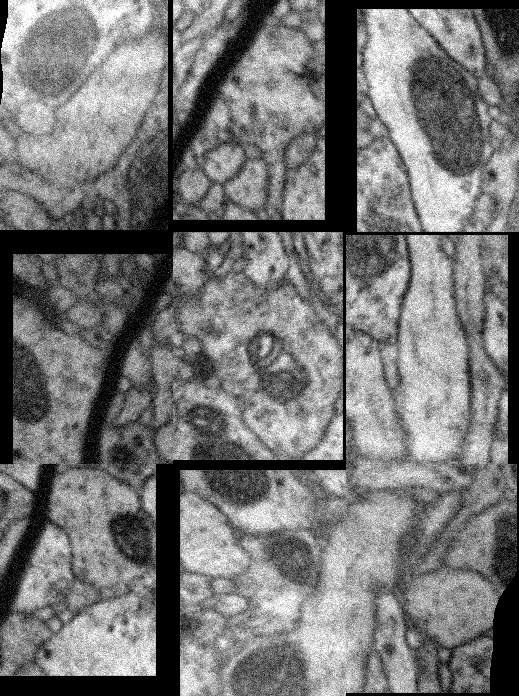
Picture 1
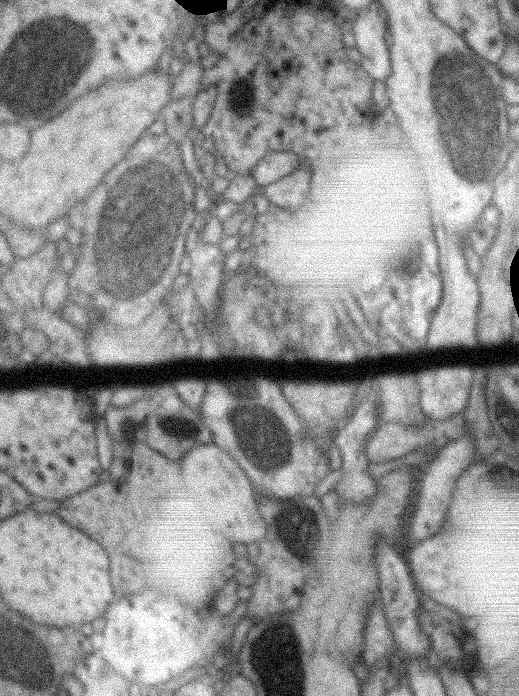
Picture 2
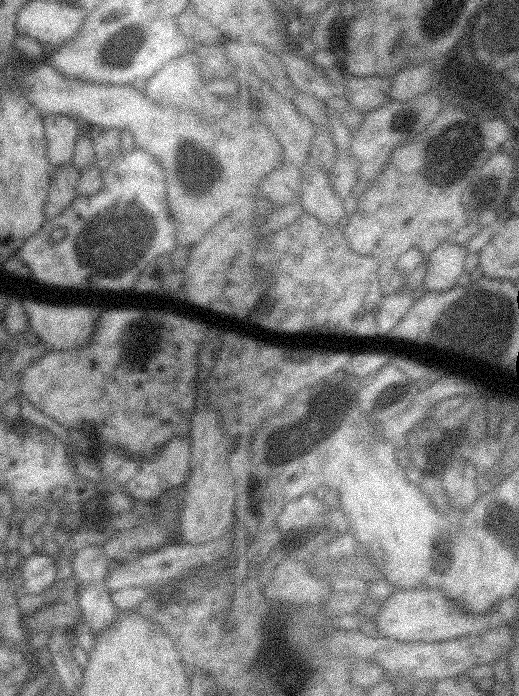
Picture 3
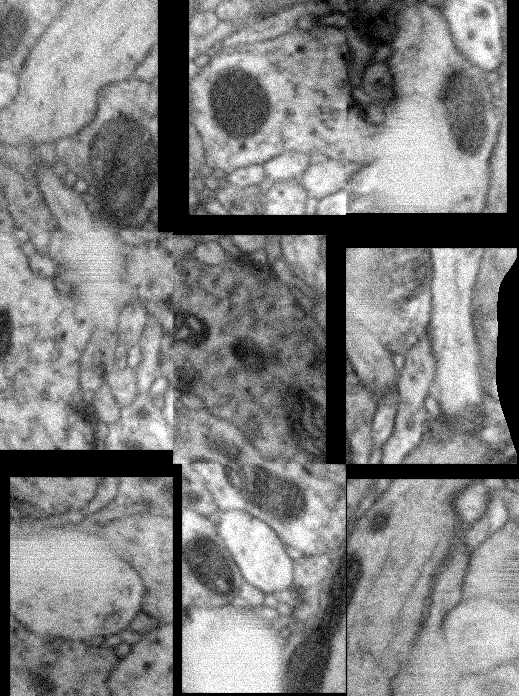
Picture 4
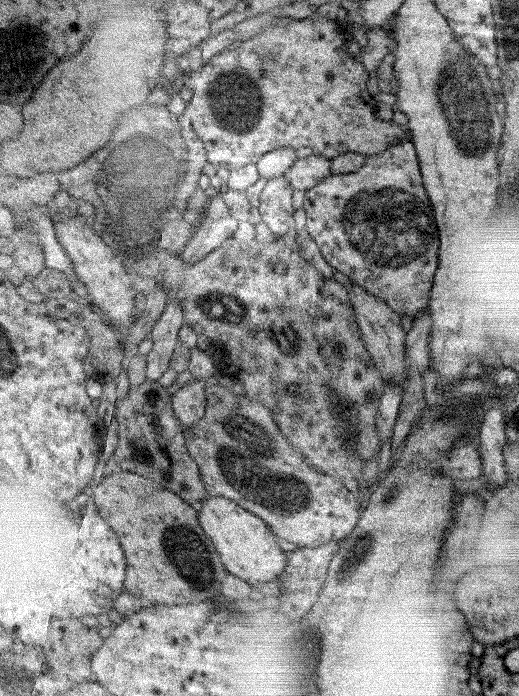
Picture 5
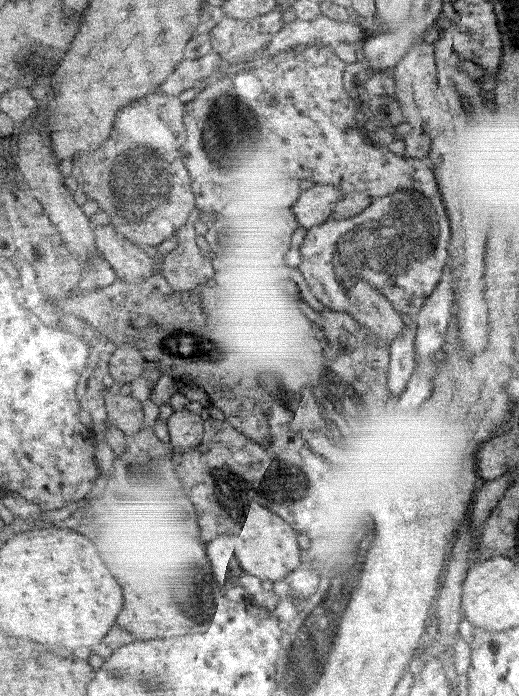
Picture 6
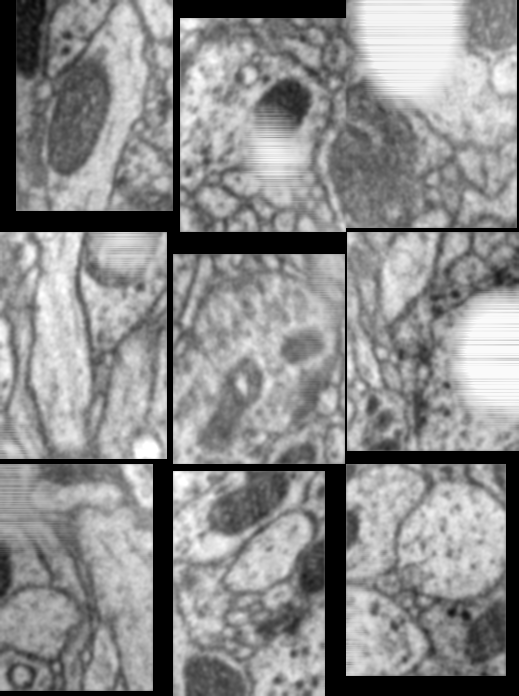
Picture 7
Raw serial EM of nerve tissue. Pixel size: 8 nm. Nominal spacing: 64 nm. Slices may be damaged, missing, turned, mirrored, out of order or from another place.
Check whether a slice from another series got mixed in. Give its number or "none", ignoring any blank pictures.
3

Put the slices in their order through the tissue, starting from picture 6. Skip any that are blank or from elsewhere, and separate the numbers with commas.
6, 4, 5, 7, 1, 2

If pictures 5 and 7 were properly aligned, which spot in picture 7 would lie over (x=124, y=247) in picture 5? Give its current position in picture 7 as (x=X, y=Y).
(x=386, y=221)

